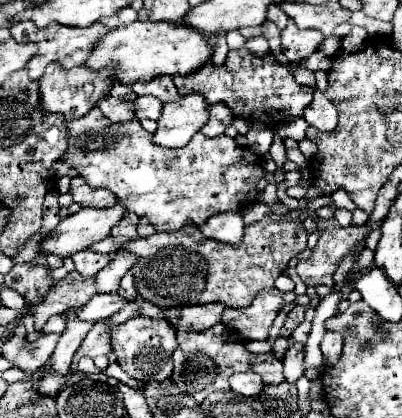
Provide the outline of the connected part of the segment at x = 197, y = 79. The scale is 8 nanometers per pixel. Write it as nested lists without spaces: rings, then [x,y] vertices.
[[[230,51],[222,67],[206,63],[194,75],[180,79],[180,95],[194,91],[206,97],[206,103],[226,103],[236,117],[246,121],[262,121],[266,125],[276,125],[284,117],[300,117],[304,107],[310,105],[314,89],[308,85],[298,85],[292,77],[292,67],[276,61],[272,53],[258,57],[248,51]]]

